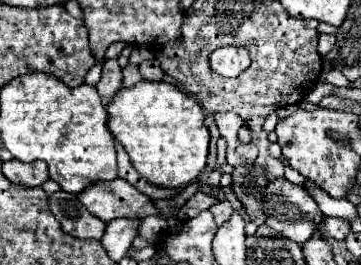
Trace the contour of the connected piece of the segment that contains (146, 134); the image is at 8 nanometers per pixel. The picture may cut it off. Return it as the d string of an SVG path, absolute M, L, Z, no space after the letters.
M138 81L134 87L122 87L108 105L108 129L124 145L134 169L156 187L182 189L196 181L206 167L210 133L204 125L204 111L192 97L166 81Z

